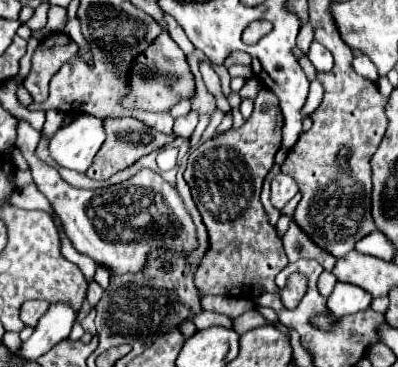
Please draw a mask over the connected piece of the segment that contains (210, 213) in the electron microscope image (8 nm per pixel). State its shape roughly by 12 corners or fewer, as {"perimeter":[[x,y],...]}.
{"perimeter":[[260,89],[240,129],[188,155],[208,231],[200,295],[256,299],[288,265],[260,189],[282,111]]}

